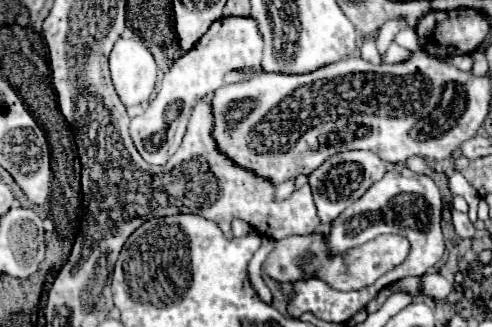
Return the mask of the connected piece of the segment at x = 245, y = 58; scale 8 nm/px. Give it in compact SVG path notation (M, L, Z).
M228 17L214 21L202 39L188 53L176 59L174 65L164 73L158 95L146 113L130 121L132 141L144 161L152 165L164 165L180 147L194 105L208 93L214 93L222 85L222 79L228 71L244 69L244 65L252 65L252 69L260 71L260 57L262 37L256 29L256 21L250 17Z

